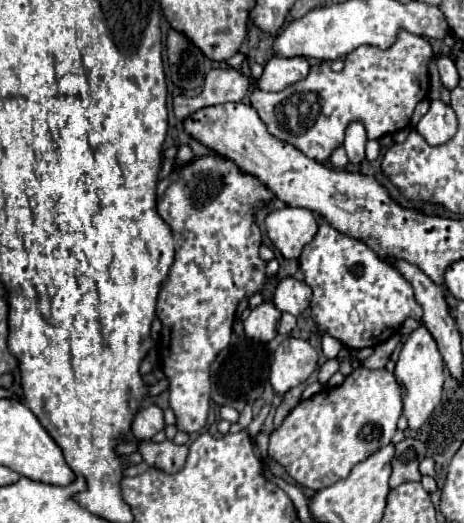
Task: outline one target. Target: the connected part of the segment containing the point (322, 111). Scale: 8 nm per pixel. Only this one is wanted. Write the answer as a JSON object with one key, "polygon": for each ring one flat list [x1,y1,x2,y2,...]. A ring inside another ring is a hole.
{"polygon":[[400,31,398,41,386,51,368,45,354,49,336,77,330,77,328,65,322,69,320,63,312,65,302,81,278,93,256,89,252,93,252,107,272,137,290,143,310,159,326,163,332,151,344,143,344,129,350,121,362,121,368,139,380,139,408,127,414,107,428,97,428,61,432,57,432,45,424,37]]}

